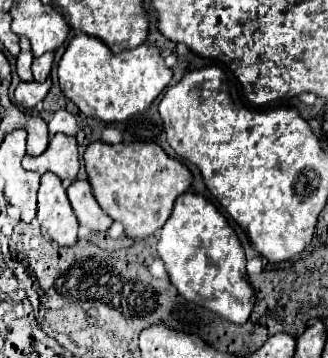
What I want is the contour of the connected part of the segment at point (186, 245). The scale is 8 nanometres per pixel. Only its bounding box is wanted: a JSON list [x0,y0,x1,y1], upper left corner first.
[157,193,253,323]

